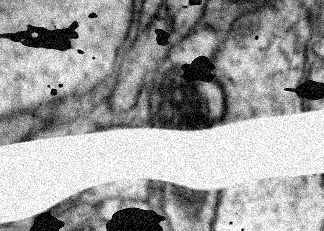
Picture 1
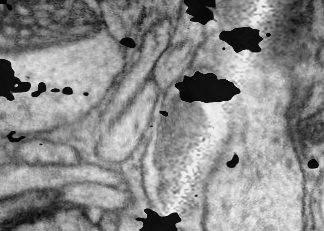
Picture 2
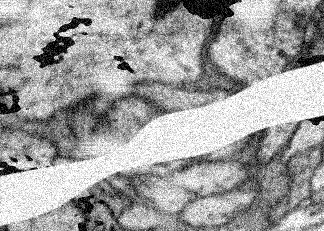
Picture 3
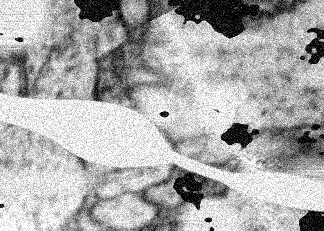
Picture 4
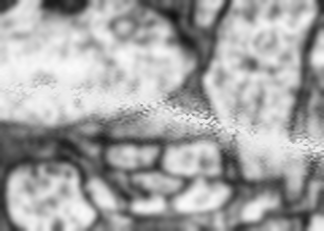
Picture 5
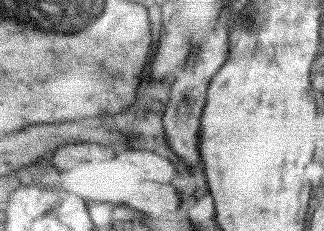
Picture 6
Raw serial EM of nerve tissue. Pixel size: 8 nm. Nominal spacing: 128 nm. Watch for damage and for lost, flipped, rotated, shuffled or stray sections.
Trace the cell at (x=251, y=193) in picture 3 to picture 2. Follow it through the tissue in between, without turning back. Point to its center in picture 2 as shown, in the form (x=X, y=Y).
(x=109, y=198)

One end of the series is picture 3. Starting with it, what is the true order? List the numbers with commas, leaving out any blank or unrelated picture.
3, 5, 4, 6, 1, 2

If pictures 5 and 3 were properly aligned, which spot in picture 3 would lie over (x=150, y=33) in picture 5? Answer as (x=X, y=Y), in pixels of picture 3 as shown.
(x=158, y=21)

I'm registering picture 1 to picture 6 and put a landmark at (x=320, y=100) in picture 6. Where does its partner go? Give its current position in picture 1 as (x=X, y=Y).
(x=315, y=72)

